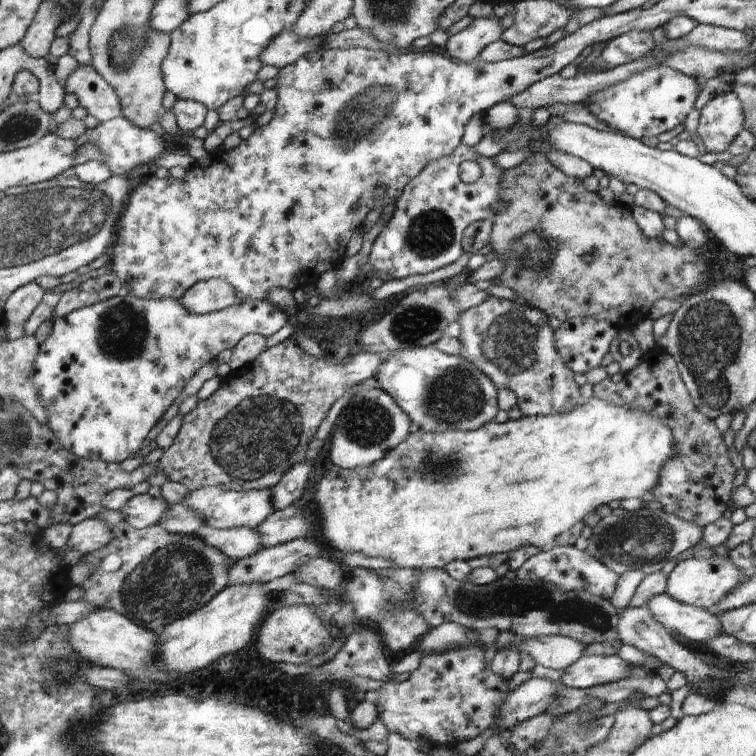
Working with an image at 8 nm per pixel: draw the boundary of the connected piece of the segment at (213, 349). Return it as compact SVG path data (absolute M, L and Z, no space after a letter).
M132 295L115 296L111 299L106 299L93 305L76 309L62 318L53 318L52 332L46 340L40 345L39 354L36 355L34 364L34 378L32 384L39 392L40 400L43 400L44 408L47 408L48 425L50 430L54 431L56 438L62 448L70 450L74 456L78 458L90 458L90 460L105 460L109 463L121 463L126 458L138 455L138 450L142 448L148 432L152 430L152 426L160 420L160 416L168 410L168 406L174 402L174 398L180 394L180 390L186 386L186 382L204 366L213 359L216 359L218 354L226 348L232 349L243 336L248 333L258 333L266 338L278 332L290 319L274 304L265 300L246 300L246 302L238 301L228 308L211 312L208 314L192 314L180 304L179 300L174 298L164 298L164 300L146 300L146 298L136 298Z

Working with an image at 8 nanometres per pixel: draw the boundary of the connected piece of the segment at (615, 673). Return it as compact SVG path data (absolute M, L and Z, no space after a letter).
M615 655L581 656L563 670L559 681L565 686L587 689L604 683L627 679L630 663Z

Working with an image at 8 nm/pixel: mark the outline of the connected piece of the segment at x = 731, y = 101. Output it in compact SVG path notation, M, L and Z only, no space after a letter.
M733 90L716 94L699 114L697 134L707 152L724 153L744 129L744 104Z

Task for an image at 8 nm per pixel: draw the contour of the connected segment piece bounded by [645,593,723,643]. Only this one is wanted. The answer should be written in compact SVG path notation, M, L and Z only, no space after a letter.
M666 593L650 598L645 606L662 626L688 640L707 643L723 632L717 615L705 608L682 604Z

